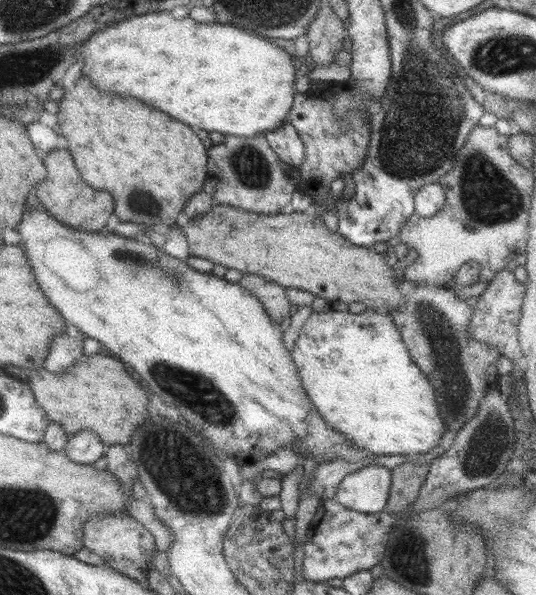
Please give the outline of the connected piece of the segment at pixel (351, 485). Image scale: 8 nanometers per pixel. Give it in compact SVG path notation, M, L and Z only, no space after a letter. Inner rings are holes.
M382 460L378 465L369 464L349 472L337 486L335 501L359 513L383 511L391 485L390 469L388 461Z

